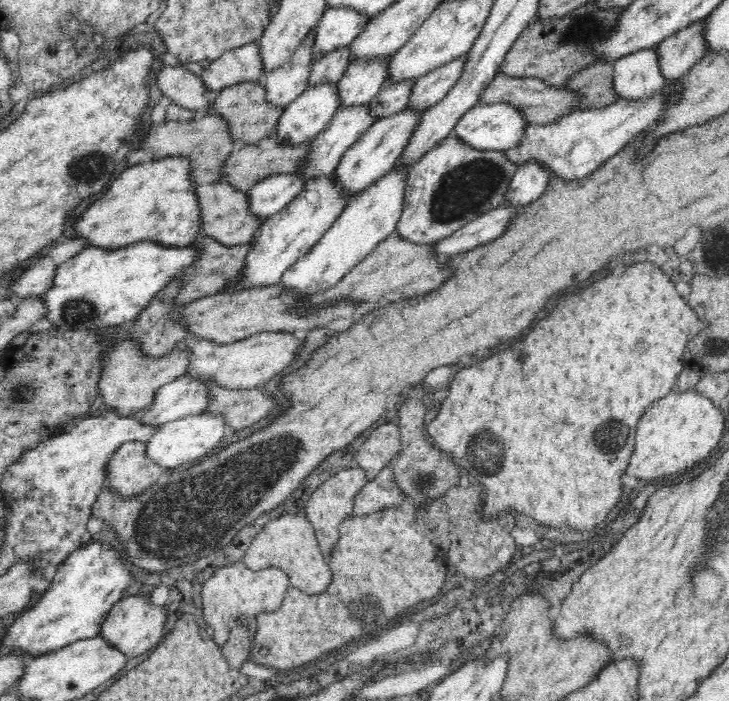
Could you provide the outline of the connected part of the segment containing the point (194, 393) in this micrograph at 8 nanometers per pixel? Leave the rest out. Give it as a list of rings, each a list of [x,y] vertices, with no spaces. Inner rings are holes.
[[[182,375],[179,379],[161,386],[153,403],[135,413],[142,424],[160,426],[192,414],[202,414],[209,403],[209,384]]]

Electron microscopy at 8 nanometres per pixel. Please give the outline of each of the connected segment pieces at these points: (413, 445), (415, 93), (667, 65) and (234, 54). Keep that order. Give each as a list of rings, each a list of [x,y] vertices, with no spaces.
[[[401,399],[396,414],[399,420],[401,450],[389,462],[395,482],[404,491],[406,500],[412,498],[414,504],[430,504],[445,494],[452,486],[460,484],[462,470],[454,464],[452,459],[434,446],[426,434],[424,414],[426,408],[420,399]]]
[[[461,57],[415,79],[406,111],[424,114],[424,111],[438,105],[458,82],[464,63],[465,59]]]
[[[696,21],[667,37],[656,47],[657,68],[666,81],[678,80],[706,54],[702,22]]]
[[[248,44],[228,50],[220,58],[211,61],[207,68],[202,69],[201,80],[207,90],[214,94],[224,87],[229,87],[244,81],[256,81],[262,74],[260,49],[257,44]]]

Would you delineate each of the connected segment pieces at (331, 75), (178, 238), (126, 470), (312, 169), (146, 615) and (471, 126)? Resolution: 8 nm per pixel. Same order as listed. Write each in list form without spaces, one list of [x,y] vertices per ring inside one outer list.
[[[349,47],[339,48],[313,62],[308,77],[308,86],[316,84],[334,84],[342,78],[346,67],[349,65]]]
[[[161,158],[138,163],[126,170],[110,184],[108,192],[96,198],[72,224],[78,240],[88,242],[91,248],[108,251],[124,249],[138,242],[151,241],[164,247],[190,247],[201,234],[201,216],[198,212],[195,183],[189,178],[189,161],[185,158]]]
[[[131,441],[109,456],[100,490],[135,497],[154,486],[167,472],[145,457],[145,443]]]
[[[368,105],[339,109],[328,124],[311,139],[309,149],[293,170],[294,176],[300,177],[306,184],[307,181],[333,175],[344,153],[372,126],[372,123],[376,122],[375,116],[371,114]]]
[[[150,594],[123,596],[105,615],[101,623],[101,640],[118,649],[125,658],[136,658],[154,648],[164,638],[166,608],[153,605]]]
[[[478,102],[460,117],[452,133],[476,150],[504,152],[508,147],[515,147],[521,141],[522,131],[526,125],[528,123],[521,116],[520,111],[510,105],[504,103],[481,105]]]

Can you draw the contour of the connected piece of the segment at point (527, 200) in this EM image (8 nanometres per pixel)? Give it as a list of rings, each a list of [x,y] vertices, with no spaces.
[[[531,161],[518,166],[504,195],[504,203],[514,208],[525,207],[542,196],[551,179],[548,169]]]

